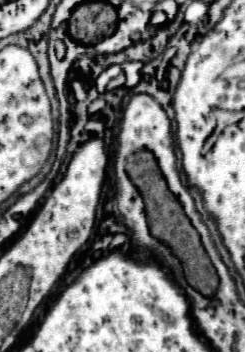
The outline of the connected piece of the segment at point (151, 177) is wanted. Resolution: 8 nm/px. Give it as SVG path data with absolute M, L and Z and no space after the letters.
M141 148L133 154L127 156L127 164L125 164L125 170L127 174L131 176L133 184L139 188L143 200L145 200L145 208L147 208L147 220L149 220L149 228L151 228L151 234L157 236L159 240L163 240L167 246L173 248L173 252L179 256L179 260L183 262L183 270L185 270L185 276L187 276L187 282L199 290L201 294L205 296L213 296L217 286L219 286L219 276L201 244L201 238L197 234L197 230L191 226L189 218L185 216L179 200L171 194L171 190L167 188L167 182L155 162L155 156Z

